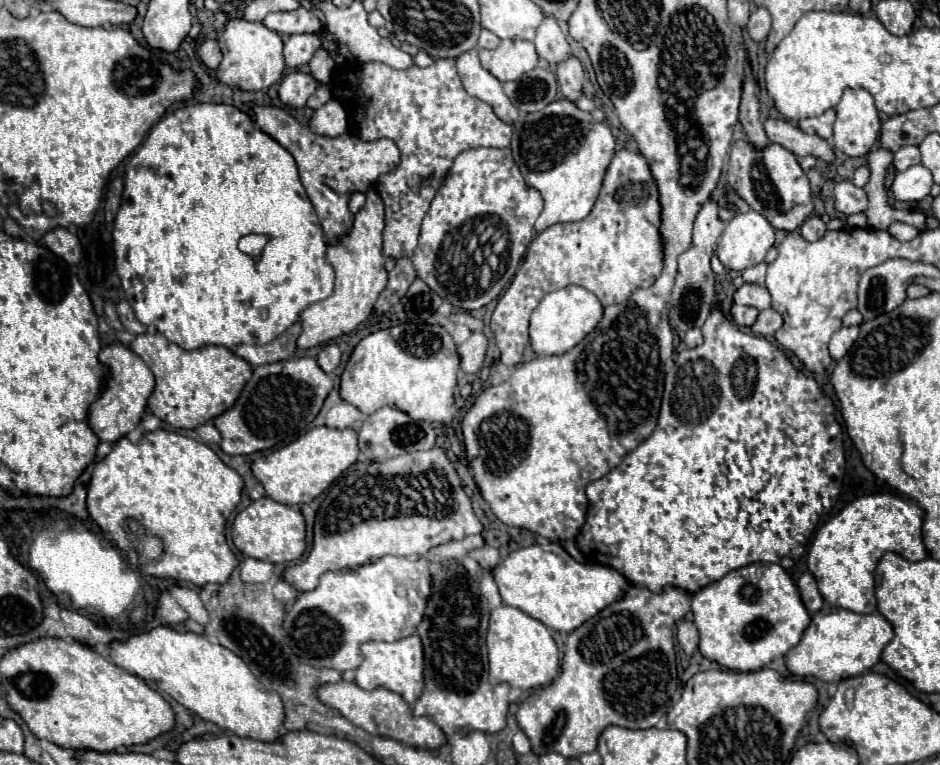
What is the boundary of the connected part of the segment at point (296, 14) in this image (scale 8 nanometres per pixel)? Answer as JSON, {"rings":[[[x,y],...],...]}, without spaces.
{"rings":[[[299,7],[295,11],[289,13],[269,13],[263,23],[277,31],[277,33],[321,33],[323,31],[323,23],[313,15],[311,9]]]}

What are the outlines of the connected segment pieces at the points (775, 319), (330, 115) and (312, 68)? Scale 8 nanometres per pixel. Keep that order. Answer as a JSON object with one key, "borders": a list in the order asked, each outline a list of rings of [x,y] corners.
{"borders":[[[[765,309],[759,313],[759,317],[755,319],[755,323],[749,327],[755,335],[763,335],[763,337],[771,337],[779,327],[781,327],[783,319],[777,311],[773,309]]],[[[337,99],[325,103],[317,109],[309,121],[309,129],[323,137],[339,137],[347,131],[347,113]]],[[[319,49],[313,55],[313,59],[309,61],[309,73],[319,83],[325,81],[323,77],[331,77],[333,75],[333,67],[335,67],[335,61],[333,61],[333,57],[325,49]]]]}

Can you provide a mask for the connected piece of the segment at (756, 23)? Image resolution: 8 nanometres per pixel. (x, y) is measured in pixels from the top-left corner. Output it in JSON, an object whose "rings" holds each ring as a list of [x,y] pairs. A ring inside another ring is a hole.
{"rings":[[[757,7],[751,17],[749,17],[749,23],[747,23],[747,33],[751,39],[755,41],[763,41],[771,29],[771,15],[765,7]]]}

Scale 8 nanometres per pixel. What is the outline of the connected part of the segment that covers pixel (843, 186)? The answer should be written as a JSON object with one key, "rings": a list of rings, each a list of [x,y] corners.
{"rings":[[[839,181],[835,183],[835,209],[841,211],[843,215],[851,213],[863,213],[867,207],[867,195],[865,189],[853,185],[851,181]]]}

